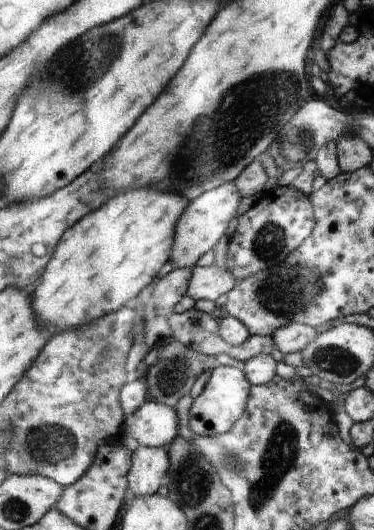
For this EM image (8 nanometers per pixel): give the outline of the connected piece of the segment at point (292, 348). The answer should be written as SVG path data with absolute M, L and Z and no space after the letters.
M286 324L278 328L272 334L275 348L280 350L282 354L290 354L290 352L302 352L306 346L316 338L316 329L304 324Z

